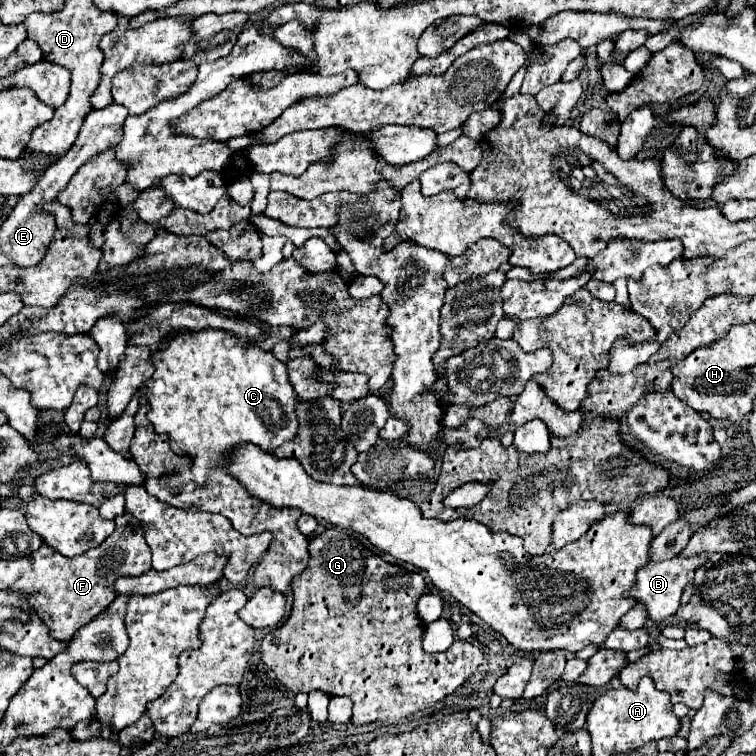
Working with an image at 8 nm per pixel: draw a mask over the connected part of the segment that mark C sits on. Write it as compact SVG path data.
M220 328L170 330L164 340L166 348L152 352L154 374L146 382L146 398L150 402L148 420L158 434L166 432L170 436L170 446L174 452L194 458L192 472L196 484L204 484L206 476L220 466L218 460L222 454L234 448L238 442L252 442L270 452L276 446L292 440L298 428L294 414L296 392L288 380L286 364L274 358L272 352L248 344L234 332Z

